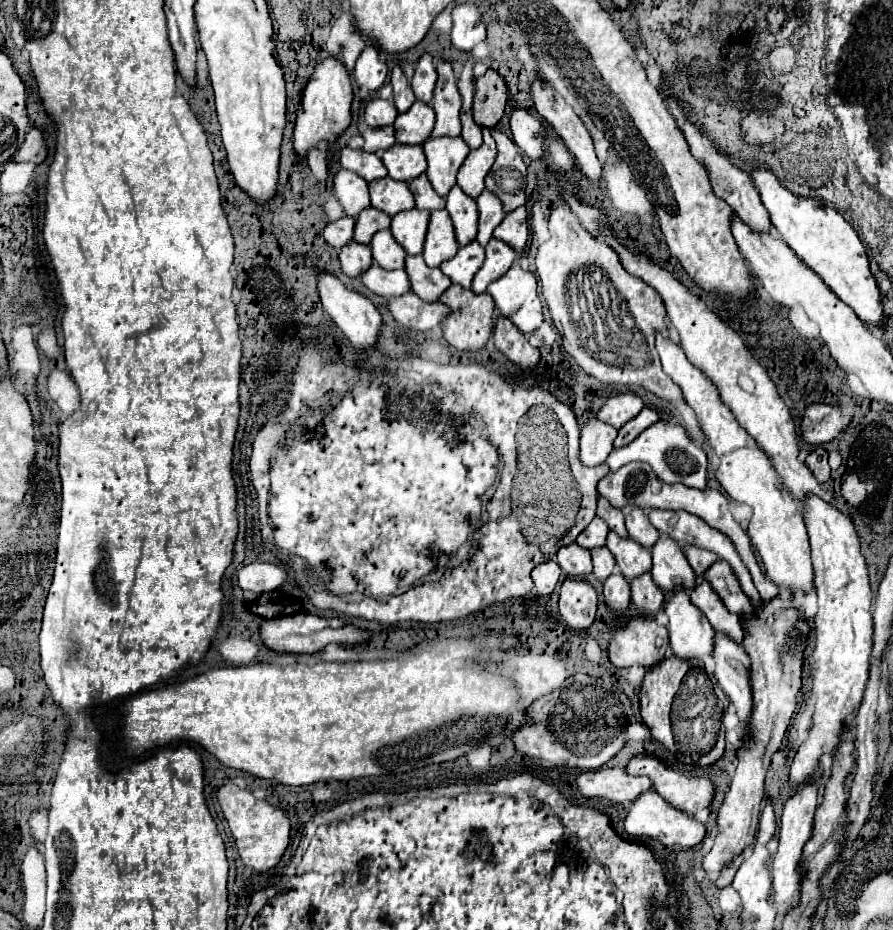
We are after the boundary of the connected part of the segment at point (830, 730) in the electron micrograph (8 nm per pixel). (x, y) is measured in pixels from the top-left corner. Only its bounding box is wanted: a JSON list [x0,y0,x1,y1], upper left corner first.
[790,496,872,786]

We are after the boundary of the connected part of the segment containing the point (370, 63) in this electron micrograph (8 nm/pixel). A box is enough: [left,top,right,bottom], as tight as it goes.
[354,46,388,92]

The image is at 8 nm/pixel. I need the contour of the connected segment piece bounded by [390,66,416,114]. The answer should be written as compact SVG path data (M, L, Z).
M394 66L392 74L390 74L390 84L394 88L394 106L396 106L396 110L400 114L408 112L410 106L416 102L416 98L414 98L414 92L410 88L410 82L406 80L400 66Z

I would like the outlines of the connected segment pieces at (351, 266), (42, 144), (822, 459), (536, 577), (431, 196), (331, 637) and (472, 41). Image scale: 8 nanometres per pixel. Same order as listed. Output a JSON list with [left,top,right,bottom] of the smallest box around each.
[[338,242,372,278],[14,128,48,164],[806,448,830,484],[532,560,562,596],[410,174,446,210],[260,614,370,654],[452,4,486,52]]

